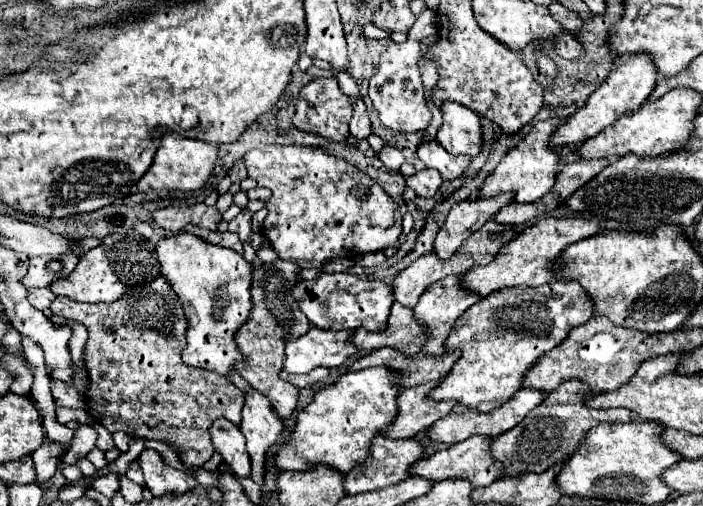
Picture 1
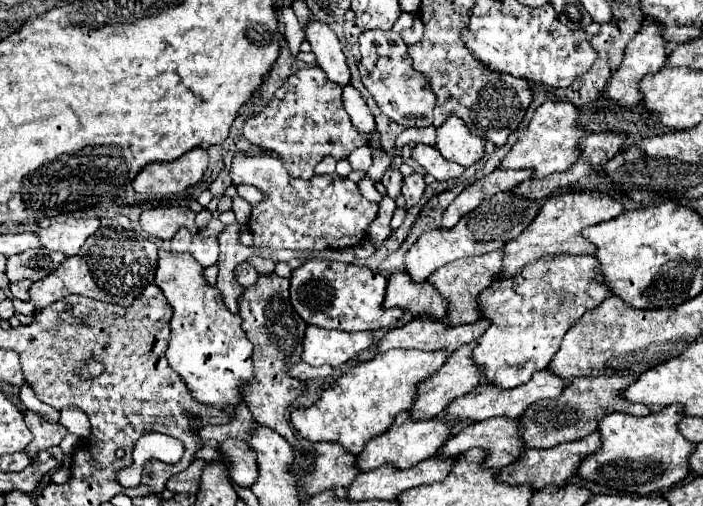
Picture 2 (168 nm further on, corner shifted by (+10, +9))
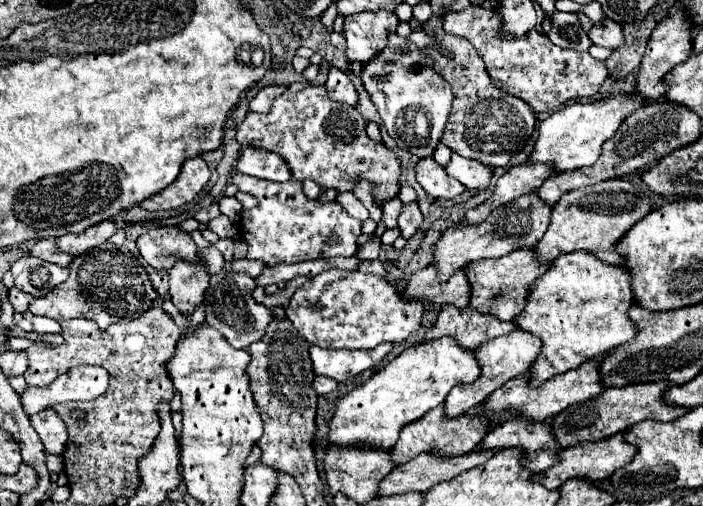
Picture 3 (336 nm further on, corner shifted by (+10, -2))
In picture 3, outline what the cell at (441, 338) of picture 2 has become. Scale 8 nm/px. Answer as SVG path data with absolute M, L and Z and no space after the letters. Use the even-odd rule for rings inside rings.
M442 306L434 326L430 326L422 338L422 342L430 342L442 336L452 336L464 350L476 350L480 344L510 334L514 326L510 322L494 320L492 316L482 316L474 312L470 306L464 310Z

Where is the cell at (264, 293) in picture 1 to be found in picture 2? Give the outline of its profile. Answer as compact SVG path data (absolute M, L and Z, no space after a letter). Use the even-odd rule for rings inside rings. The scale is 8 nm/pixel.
M278 275L270 277L258 277L254 287L244 289L240 297L240 317L242 317L242 329L246 337L254 345L252 361L254 361L254 379L244 391L246 405L254 417L254 421L262 427L274 429L278 435L282 435L288 443L292 443L292 449L298 455L306 455L306 449L302 445L296 445L298 439L294 435L294 429L288 421L288 409L296 403L300 393L306 389L302 381L296 381L288 375L290 367L300 363L302 355L302 333L306 331L306 323L288 299L288 287L290 281L282 279Z

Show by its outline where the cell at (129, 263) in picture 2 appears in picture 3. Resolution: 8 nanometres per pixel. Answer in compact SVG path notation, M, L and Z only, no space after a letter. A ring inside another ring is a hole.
M110 242L76 256L68 268L70 276L66 282L58 284L58 288L54 288L50 294L32 300L32 314L52 320L90 318L98 322L100 328L108 328L122 318L132 320L134 316L140 316L142 312L146 312L146 308L152 306L154 298L158 296L140 258L136 258L130 250Z

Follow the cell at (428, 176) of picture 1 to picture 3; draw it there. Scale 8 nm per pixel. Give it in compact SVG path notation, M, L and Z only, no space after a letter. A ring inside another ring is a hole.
M418 202L404 204L402 214L400 214L400 218L398 218L398 228L400 228L402 236L408 240L416 230L420 230L422 220L424 220L424 216L422 216L422 212L420 212L420 208L418 208Z

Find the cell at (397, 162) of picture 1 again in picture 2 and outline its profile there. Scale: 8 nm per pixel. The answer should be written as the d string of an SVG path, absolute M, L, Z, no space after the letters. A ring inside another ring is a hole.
M388 169L386 173L384 173L384 177L382 177L382 183L384 183L384 187L388 189L388 195L396 201L398 199L398 195L400 195L400 185L402 185L402 175L400 175L400 171L394 171L394 169Z

